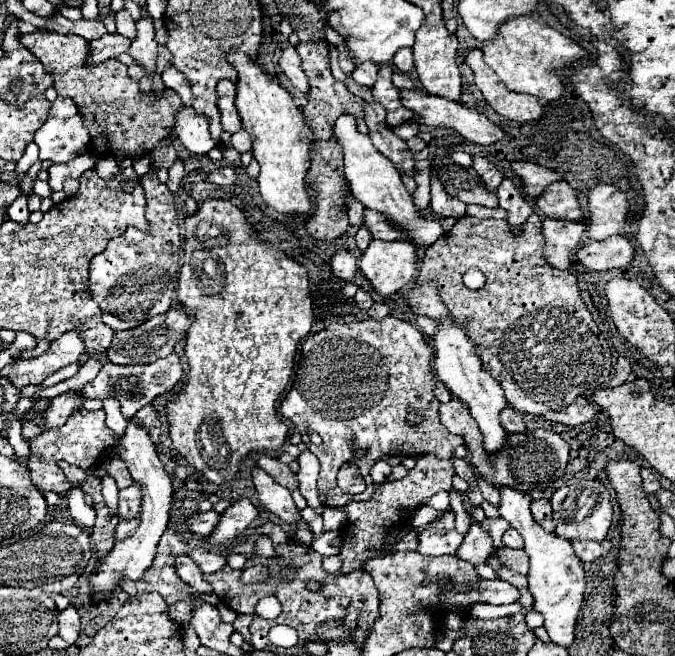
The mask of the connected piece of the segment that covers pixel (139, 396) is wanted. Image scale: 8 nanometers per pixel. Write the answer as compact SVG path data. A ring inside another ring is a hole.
M169 354L163 360L155 360L151 364L137 364L137 366L115 366L107 362L99 370L99 374L81 388L81 394L83 398L99 398L99 400L117 398L121 404L121 414L129 420L131 416L135 416L137 410L151 404L157 396L169 392L181 380L181 376L183 376L183 368L177 354Z

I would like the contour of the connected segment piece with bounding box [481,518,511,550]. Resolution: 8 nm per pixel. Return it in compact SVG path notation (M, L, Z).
M485 518L485 522L481 524L481 528L493 538L493 546L495 546L495 550L501 550L503 548L503 542L501 542L501 538L503 538L503 532L505 530L509 530L511 526L509 526L509 522L507 520L503 520L503 518Z

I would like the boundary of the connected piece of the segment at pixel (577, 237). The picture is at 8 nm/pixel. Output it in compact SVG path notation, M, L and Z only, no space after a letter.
M545 220L543 236L545 236L545 260L549 266L567 270L565 254L575 252L585 232L583 222L561 222L561 220Z

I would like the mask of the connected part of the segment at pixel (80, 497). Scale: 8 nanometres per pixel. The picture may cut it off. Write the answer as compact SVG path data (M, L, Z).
M71 488L69 492L69 510L71 518L75 520L77 526L81 528L91 528L95 524L95 510L85 502L85 494L79 488Z

